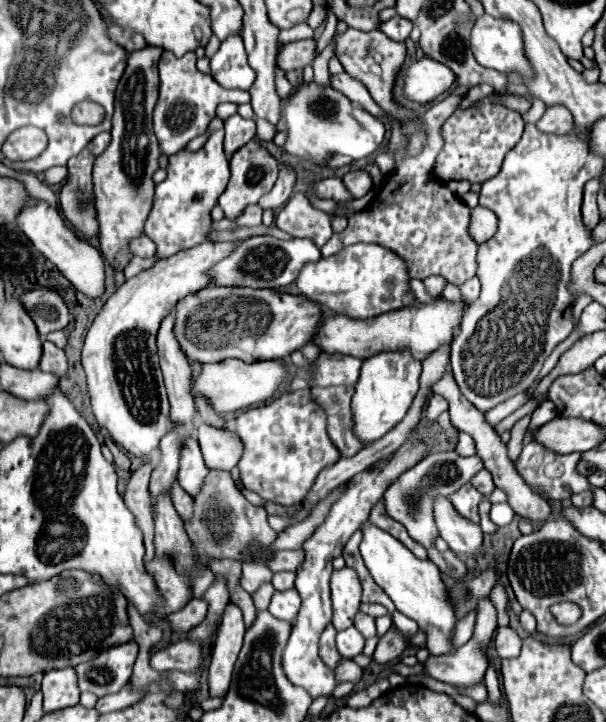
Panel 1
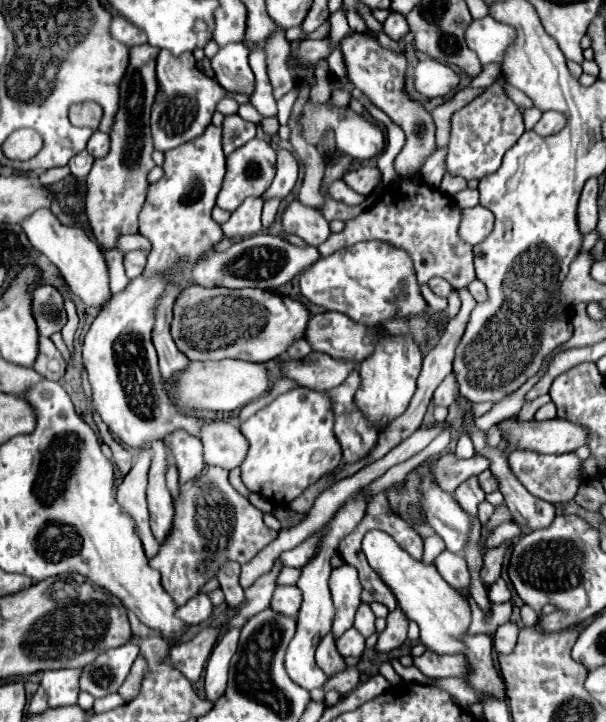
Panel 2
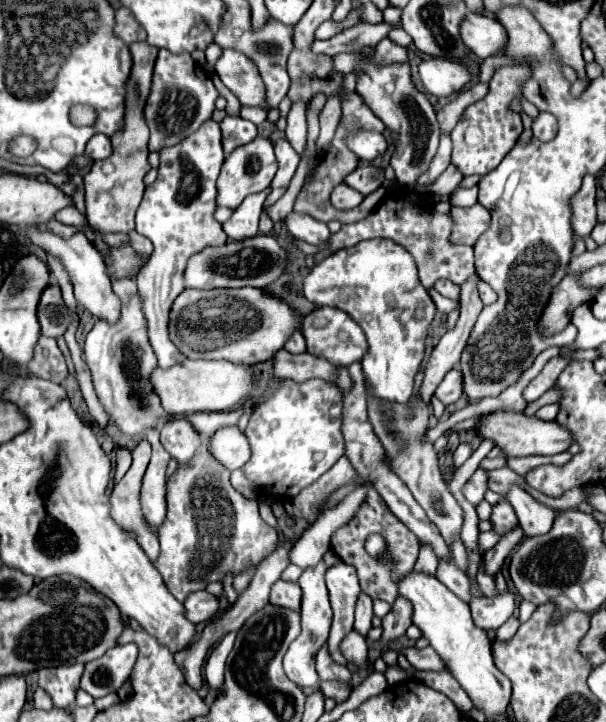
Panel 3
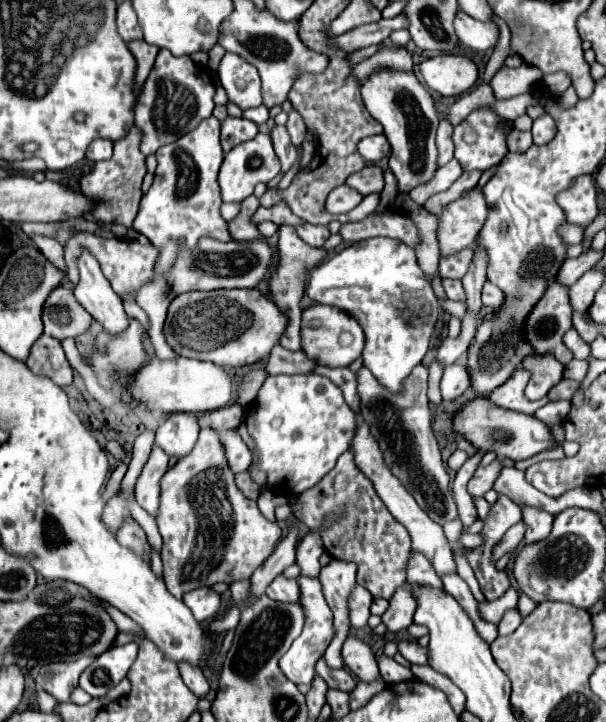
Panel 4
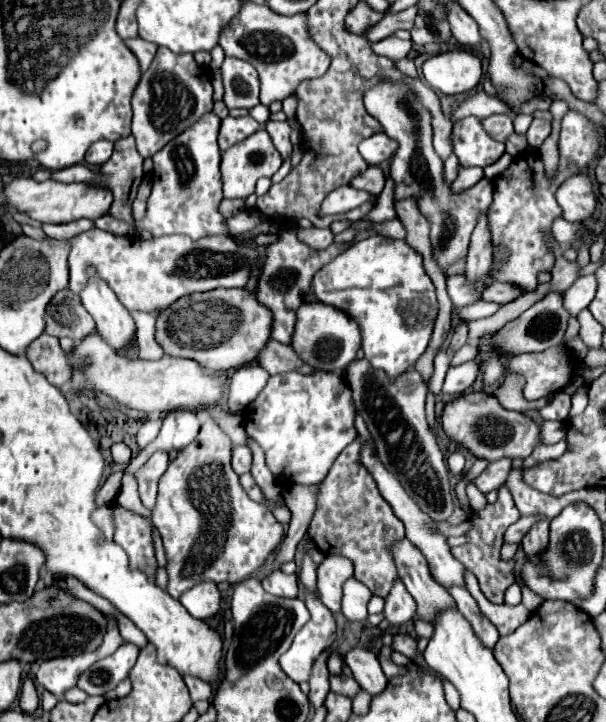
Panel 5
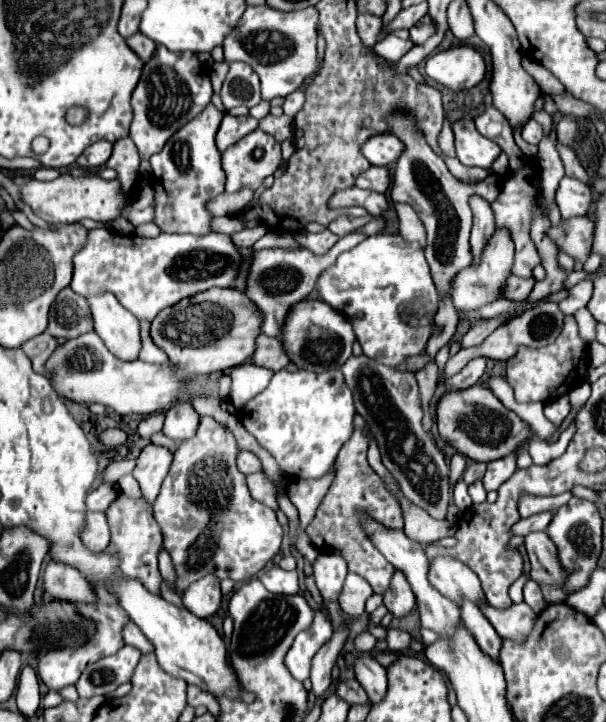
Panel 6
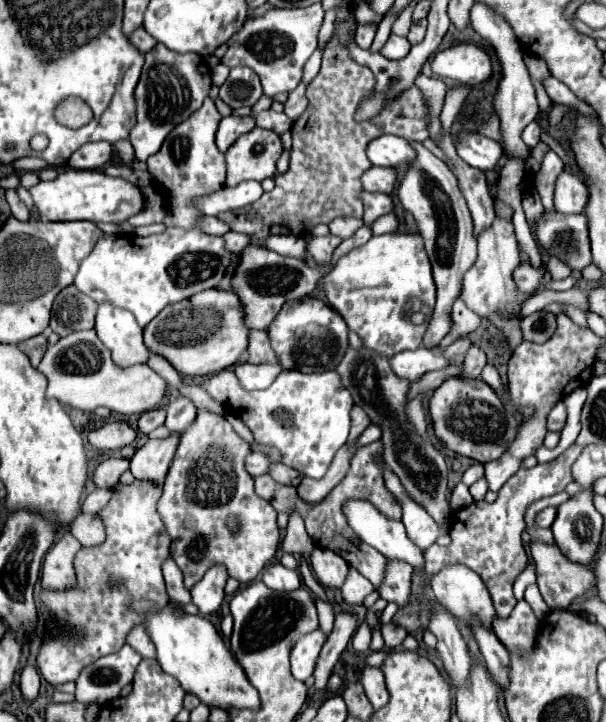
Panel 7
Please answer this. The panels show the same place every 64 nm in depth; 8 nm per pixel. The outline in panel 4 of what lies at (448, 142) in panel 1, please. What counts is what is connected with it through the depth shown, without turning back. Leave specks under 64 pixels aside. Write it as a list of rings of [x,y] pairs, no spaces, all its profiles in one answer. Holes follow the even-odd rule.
[[[522,64],[518,68],[502,66],[496,72],[496,76],[492,78],[490,86],[494,90],[494,98],[508,100],[508,98],[514,98],[518,94],[530,92],[530,86],[536,80],[540,80],[540,76],[542,76],[542,72],[536,66],[530,66],[530,64]],[[490,106],[478,108],[476,112],[472,112],[466,120],[462,120],[454,128],[454,136],[452,136],[454,146],[456,146],[454,158],[460,162],[464,172],[470,172],[470,170],[486,172],[492,166],[500,164],[502,158],[508,154],[508,142],[506,140],[508,140],[510,130],[512,130],[512,122],[502,118],[500,114],[496,114]]]

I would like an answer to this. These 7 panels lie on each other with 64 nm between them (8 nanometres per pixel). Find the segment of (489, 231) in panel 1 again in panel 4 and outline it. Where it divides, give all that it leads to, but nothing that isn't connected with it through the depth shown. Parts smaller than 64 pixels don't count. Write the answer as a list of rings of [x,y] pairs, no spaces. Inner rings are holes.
[[[480,186],[474,188],[468,198],[448,204],[440,214],[438,226],[440,254],[448,256],[462,248],[474,248],[476,236],[484,228],[486,216],[488,214]]]

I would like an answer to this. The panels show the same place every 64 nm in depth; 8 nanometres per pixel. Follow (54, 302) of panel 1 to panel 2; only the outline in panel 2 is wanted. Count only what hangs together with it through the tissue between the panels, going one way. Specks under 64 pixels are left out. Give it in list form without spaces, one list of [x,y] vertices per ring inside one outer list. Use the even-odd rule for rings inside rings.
[[[38,286],[32,292],[32,314],[40,336],[52,336],[66,324],[66,310],[60,292],[54,286]]]

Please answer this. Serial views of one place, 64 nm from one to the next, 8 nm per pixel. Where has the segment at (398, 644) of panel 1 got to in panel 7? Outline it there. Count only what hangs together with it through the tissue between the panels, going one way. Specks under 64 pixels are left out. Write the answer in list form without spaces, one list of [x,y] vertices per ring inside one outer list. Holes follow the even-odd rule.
[[[388,562],[386,580],[378,592],[386,602],[394,602],[398,608],[404,608],[412,592],[412,568],[404,562]]]

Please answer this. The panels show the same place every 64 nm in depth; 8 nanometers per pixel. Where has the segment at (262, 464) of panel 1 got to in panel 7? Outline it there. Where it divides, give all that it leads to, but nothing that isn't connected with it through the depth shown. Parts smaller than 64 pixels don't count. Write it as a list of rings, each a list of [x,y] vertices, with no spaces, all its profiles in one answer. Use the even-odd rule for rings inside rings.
[[[228,368],[214,374],[202,384],[202,388],[220,404],[234,408],[234,412],[254,434],[256,444],[276,448],[282,454],[282,464],[302,472],[304,476],[322,478],[330,466],[330,458],[334,458],[334,454],[348,440],[350,410],[354,400],[340,384],[336,370],[322,374],[282,370],[266,390],[246,392],[240,388],[234,372]]]

